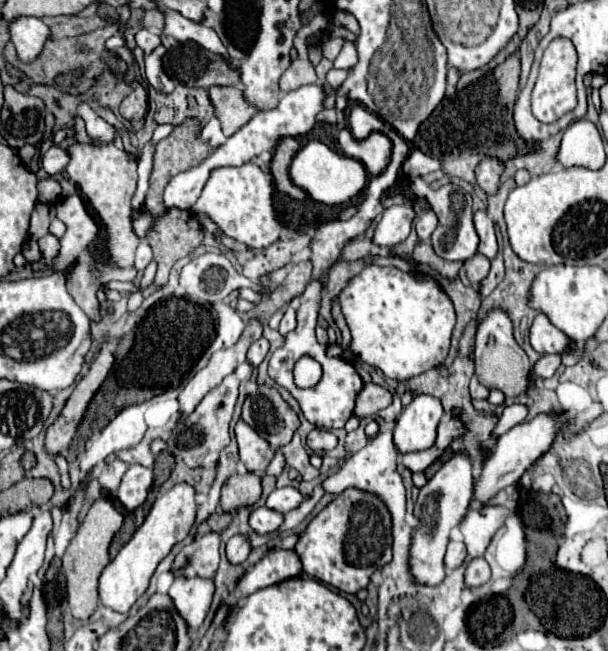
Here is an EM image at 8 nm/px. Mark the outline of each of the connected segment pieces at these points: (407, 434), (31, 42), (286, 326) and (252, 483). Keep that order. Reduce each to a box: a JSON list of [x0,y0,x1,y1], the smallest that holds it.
[[393,396,443,454],[9,18,51,64],[279,308,297,336],[221,474,261,512]]

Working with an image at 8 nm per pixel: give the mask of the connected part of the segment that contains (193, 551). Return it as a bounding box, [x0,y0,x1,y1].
[171,532,221,578]

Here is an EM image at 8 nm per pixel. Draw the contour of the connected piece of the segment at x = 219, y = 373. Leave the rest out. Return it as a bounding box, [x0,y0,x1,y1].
[179,320,261,418]

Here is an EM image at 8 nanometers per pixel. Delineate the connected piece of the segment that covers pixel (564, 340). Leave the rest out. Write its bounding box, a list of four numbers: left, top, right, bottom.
[531,312,573,354]

